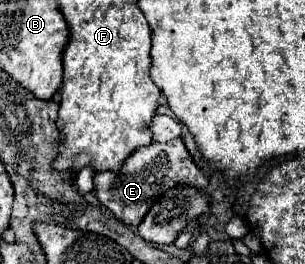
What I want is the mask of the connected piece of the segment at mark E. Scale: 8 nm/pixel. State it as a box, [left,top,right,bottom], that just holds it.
[93,137,209,227]

